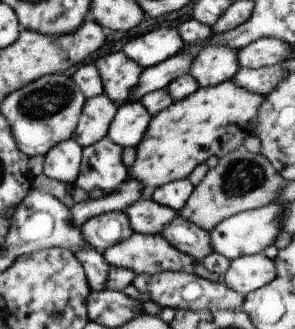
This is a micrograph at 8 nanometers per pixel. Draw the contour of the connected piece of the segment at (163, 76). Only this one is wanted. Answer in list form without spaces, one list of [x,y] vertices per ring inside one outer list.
[[[179,51],[155,66],[142,70],[138,85],[133,89],[129,101],[138,101],[145,93],[165,89],[174,79],[189,72],[193,55],[189,51]]]

